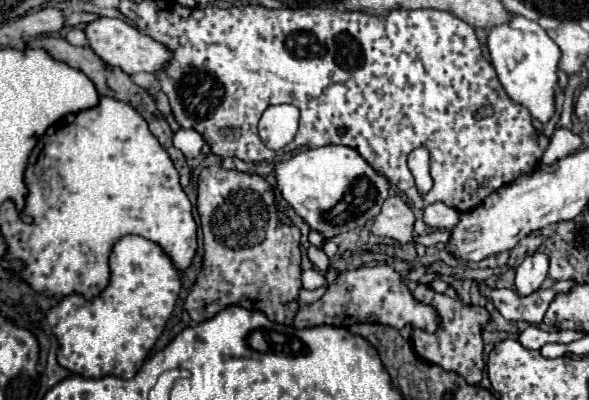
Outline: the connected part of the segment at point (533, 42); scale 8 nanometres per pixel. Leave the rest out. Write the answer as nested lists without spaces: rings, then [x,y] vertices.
[[[512,16],[508,24],[496,26],[488,34],[488,50],[496,68],[498,80],[514,104],[522,104],[530,110],[532,118],[546,124],[556,110],[556,86],[558,86],[558,60],[560,48],[538,26],[538,22],[524,16]]]

